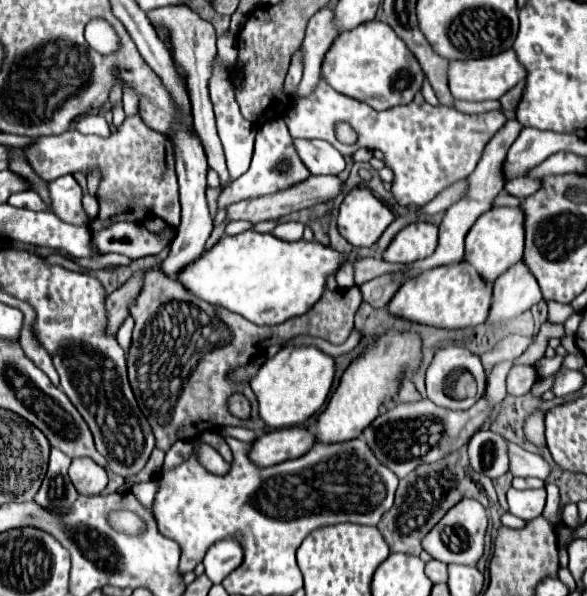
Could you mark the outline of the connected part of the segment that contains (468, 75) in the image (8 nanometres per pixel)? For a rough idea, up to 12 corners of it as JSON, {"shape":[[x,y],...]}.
{"shape":[[510,48],[448,68],[458,100],[500,100],[526,78]]}

